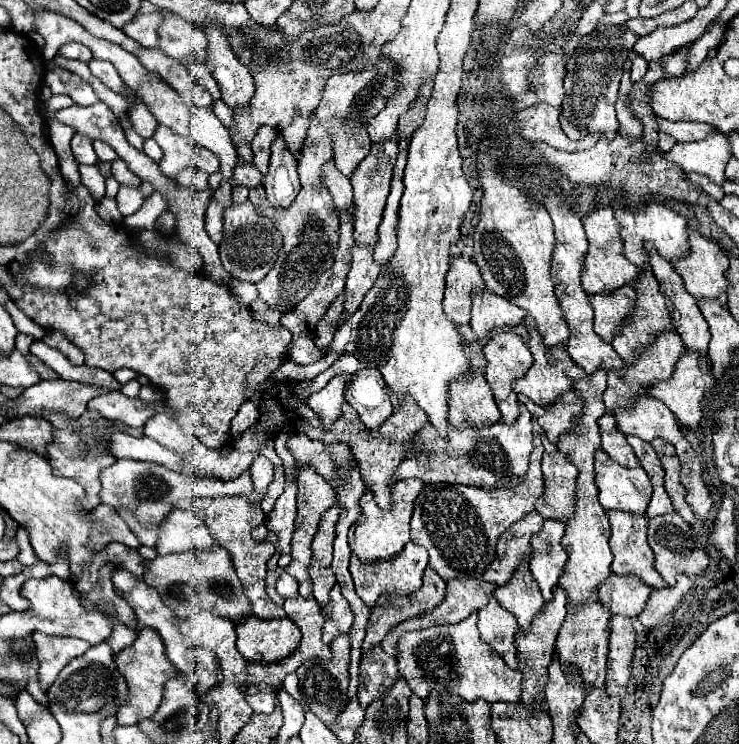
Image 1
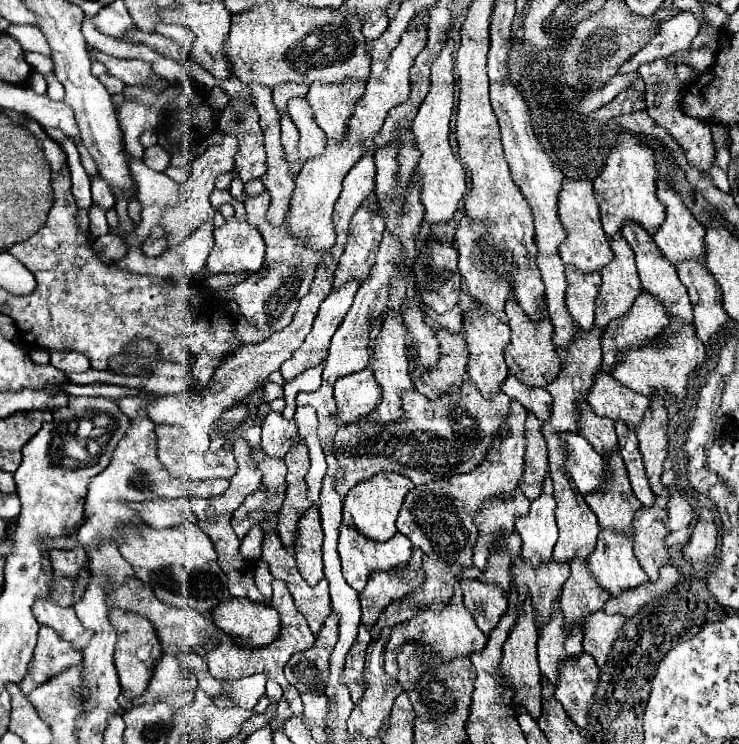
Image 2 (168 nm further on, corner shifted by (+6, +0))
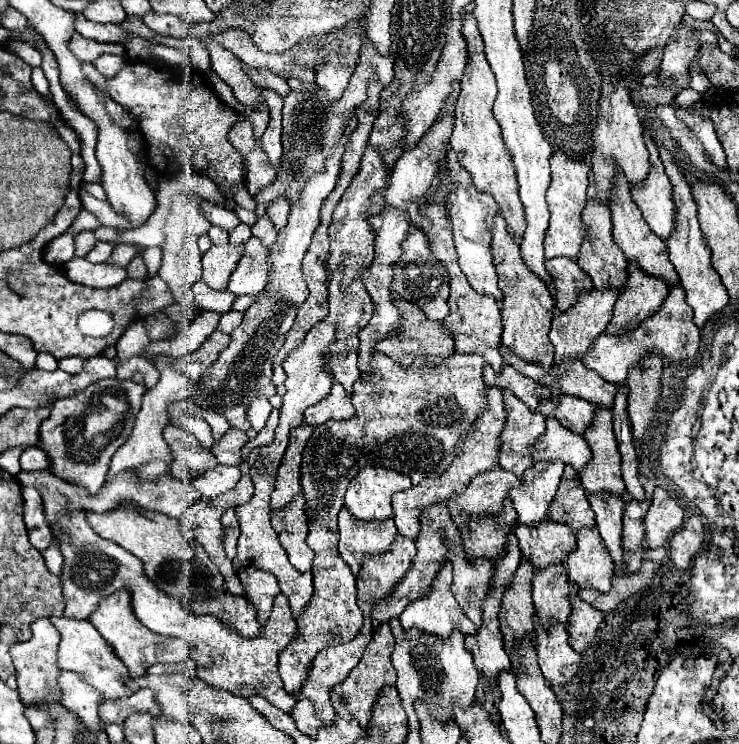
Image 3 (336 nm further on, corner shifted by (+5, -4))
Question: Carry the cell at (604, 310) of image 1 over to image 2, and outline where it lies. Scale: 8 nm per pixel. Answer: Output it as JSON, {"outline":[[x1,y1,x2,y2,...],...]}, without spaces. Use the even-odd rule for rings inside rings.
{"outline":[[567,266,567,280,567,310,583,330,591,330,595,322,595,304,601,290,601,274,593,272,585,276]]}

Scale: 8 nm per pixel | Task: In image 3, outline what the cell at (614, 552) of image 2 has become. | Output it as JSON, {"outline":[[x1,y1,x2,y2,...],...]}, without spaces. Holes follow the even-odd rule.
{"outline":[[588,496,596,514,596,526,604,540,604,546,612,554,614,564,622,564,622,508,624,500,618,496]]}

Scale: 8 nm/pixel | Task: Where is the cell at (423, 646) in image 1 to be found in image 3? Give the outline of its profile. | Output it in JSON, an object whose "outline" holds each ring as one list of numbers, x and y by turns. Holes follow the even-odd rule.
{"outline":[[446,560,444,570,440,570,436,574,436,580,432,582,432,588,428,590,428,594,424,598,408,604,408,608,400,614,402,626,404,628,420,628,434,636,450,636,450,632,454,628,458,628,462,634,476,634,476,626,468,620,468,616,464,616,464,610,458,606,458,602,450,590,450,584,452,584,452,564,450,564,450,560]]}

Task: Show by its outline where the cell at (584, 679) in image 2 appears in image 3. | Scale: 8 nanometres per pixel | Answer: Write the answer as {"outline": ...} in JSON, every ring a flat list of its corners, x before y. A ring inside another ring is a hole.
{"outline":[[536,624,534,648,540,670,552,686,564,684,564,678,570,678,578,670,580,654,568,644,568,634,564,628,552,628,552,632,544,632,544,628]]}

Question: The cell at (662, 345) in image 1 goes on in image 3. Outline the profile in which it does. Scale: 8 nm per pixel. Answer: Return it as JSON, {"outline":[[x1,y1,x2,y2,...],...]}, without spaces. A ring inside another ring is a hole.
{"outline":[[628,262,628,280,614,304,612,320,606,334,626,334,652,316,668,296,668,284,656,276,648,276,640,266]]}

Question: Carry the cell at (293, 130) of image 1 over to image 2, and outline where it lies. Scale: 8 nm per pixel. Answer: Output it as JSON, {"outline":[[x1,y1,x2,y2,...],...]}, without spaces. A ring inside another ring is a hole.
{"outline":[[279,84,273,88,273,102,279,114,285,114,287,102,291,98,303,98,309,92,307,84]]}

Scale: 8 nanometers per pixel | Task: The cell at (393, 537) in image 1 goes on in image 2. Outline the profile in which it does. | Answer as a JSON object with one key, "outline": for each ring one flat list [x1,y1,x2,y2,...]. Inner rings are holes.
{"outline":[[381,472,377,476,373,476,369,482,361,482,355,488,351,488,345,496,343,502,343,524,351,526,365,536,367,540,373,542,387,542,389,538,393,538,397,534,395,528,395,520,399,516,399,508,407,496,407,492,413,488,415,484,411,484,411,480,407,480,407,476,395,474,395,472]]}

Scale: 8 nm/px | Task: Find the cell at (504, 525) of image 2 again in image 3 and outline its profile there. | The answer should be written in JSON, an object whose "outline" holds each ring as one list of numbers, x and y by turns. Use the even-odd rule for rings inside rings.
{"outline":[[496,466,480,476,474,476,468,488,460,496,452,496,448,502,452,520,460,530,468,530,470,516,482,514,498,514,502,510,502,502,508,496,510,488,520,486,520,480,512,476,512,472]]}

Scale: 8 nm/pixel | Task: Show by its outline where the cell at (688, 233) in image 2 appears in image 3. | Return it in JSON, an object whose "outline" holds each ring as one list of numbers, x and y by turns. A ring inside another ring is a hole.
{"outline":[[644,130,644,142,650,152,650,156,648,156,650,172,644,178,644,182,634,184,632,198,638,204,638,208,642,210,644,220,648,222,652,232,662,240,668,240,670,232,676,226,674,224,676,208,672,202,672,184,664,172,664,166,660,164,656,144,652,142,652,138,646,130]]}

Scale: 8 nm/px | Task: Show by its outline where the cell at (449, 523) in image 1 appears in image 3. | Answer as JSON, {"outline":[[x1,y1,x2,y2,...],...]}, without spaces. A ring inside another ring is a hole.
{"outline":[[488,386,486,408,476,418,476,424,472,424,472,428,468,428,468,434,464,434,464,440,460,440,460,444,456,444,456,460,452,460,448,470,442,476,434,478,434,480,422,480,420,484,412,486,410,490,396,492,392,496,394,524,396,524,396,528,398,528,398,532,402,536,408,536,408,538,416,538,418,536,418,532,420,532,420,518,418,516,420,516,422,508,426,508,428,504,434,504,438,500,448,502,450,494,464,492,464,488,468,486,472,476,476,476,480,472,488,472,492,466,498,464,500,430,502,430,504,422,506,422,506,412,504,412,504,402,502,402,502,390]]}

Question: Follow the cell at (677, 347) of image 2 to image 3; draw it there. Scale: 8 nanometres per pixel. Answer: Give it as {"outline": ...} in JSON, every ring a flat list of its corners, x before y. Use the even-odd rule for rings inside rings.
{"outline":[[672,284,664,304,658,308,656,314,652,314,648,320,644,320,640,324,640,328,636,328,632,332,626,332,624,336,600,334,596,338,596,344,592,344,592,348,588,348,588,356,580,356,580,360,590,370,598,372,604,380,614,382,614,384,626,384,628,370,644,354,656,352,656,354,660,354,668,360,680,362,684,358,694,356,698,352,698,344,700,344,700,332,698,332,696,324,692,322,692,308,686,304,684,288,680,284]]}

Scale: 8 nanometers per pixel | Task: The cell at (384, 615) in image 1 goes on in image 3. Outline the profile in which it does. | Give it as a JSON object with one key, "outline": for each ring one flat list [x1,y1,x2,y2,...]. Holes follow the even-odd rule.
{"outline":[[396,534,396,544,392,544,384,556,364,556,364,564,360,564,360,576,356,578,356,604,362,608,364,616,370,616,372,602,376,598,386,596,404,578,412,566,414,554,414,540]]}

